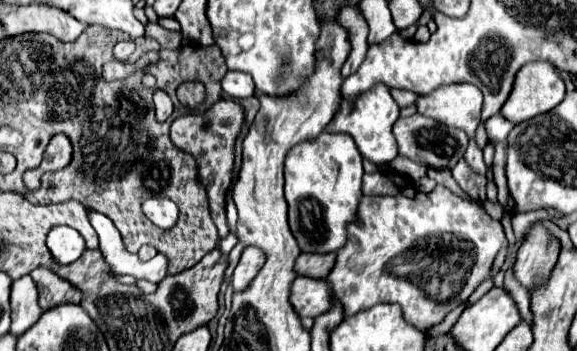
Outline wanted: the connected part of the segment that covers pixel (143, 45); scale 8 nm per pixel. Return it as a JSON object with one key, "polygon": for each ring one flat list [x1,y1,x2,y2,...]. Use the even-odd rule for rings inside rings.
{"polygon":[[139,37,139,39,135,39,135,45,137,45,137,49,135,49,135,53,129,57,129,63,135,63,135,61,139,59,139,55,143,55,145,51,159,49,159,43,157,43,155,39,149,39,149,37]]}

